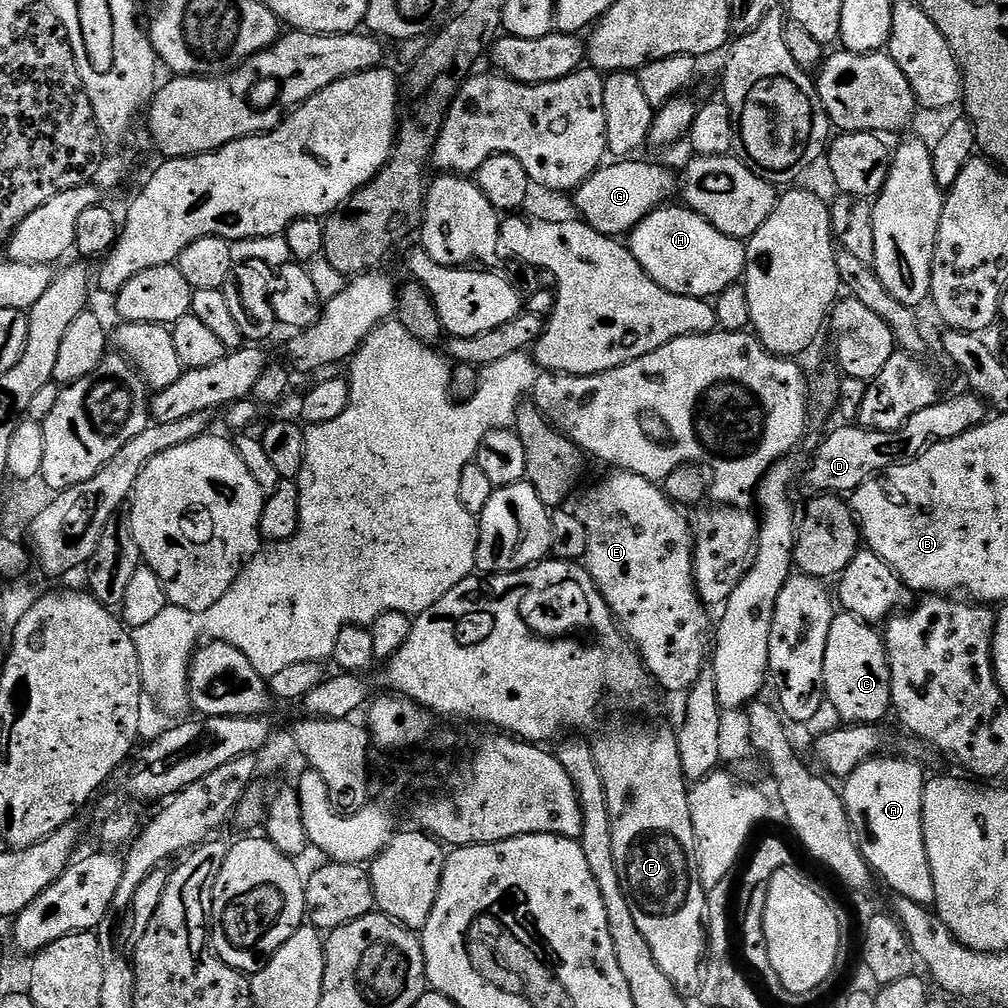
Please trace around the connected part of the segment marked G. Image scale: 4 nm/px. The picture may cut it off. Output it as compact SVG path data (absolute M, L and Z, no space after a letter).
M624 158L619 162L605 163L596 173L575 189L579 219L598 230L603 236L623 237L650 215L655 208L667 205L678 192L678 176L660 164L647 164L641 158Z

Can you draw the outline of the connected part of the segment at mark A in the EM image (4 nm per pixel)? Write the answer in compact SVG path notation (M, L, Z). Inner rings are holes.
M884 754L875 760L867 760L854 774L844 781L842 795L852 834L856 837L858 850L864 855L864 861L877 877L880 876L893 889L895 895L910 898L910 902L931 905L935 901L934 878L930 870L930 862L926 854L924 841L924 785L926 775L915 760L897 758L892 754Z

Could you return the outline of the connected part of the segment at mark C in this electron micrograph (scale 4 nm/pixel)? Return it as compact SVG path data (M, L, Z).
M841 611L830 626L830 638L826 638L824 694L830 708L832 704L848 726L880 724L883 716L893 711L888 651L884 648L883 635L872 628L875 627L869 621Z

